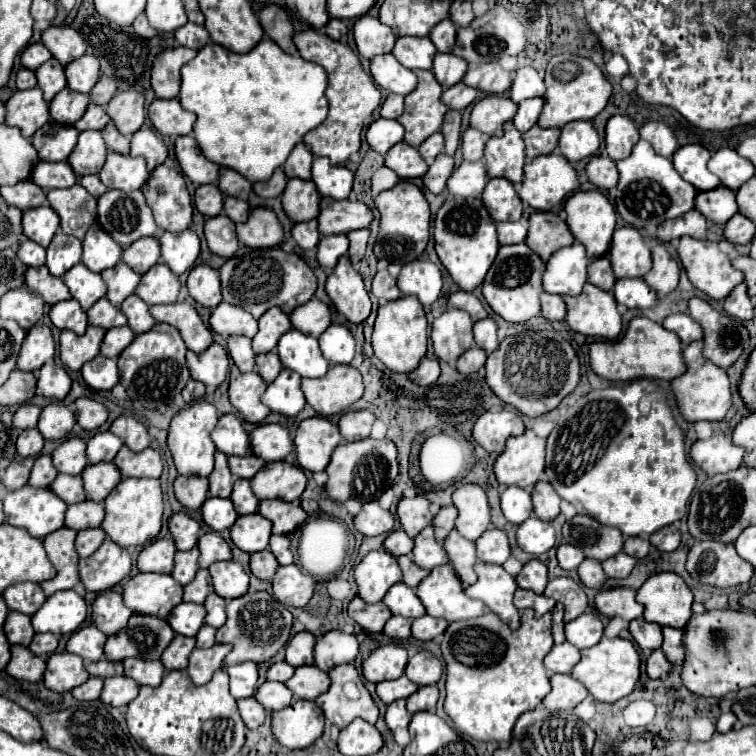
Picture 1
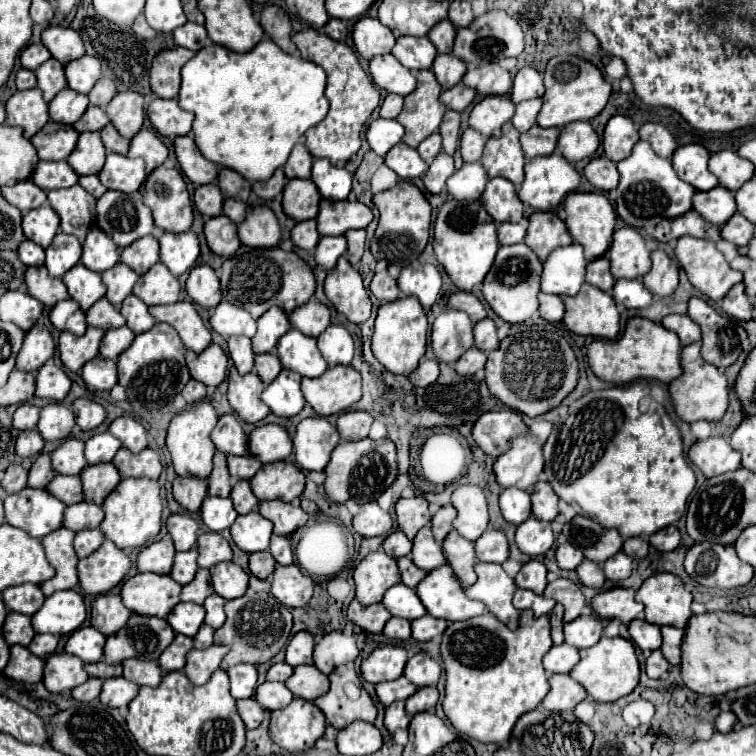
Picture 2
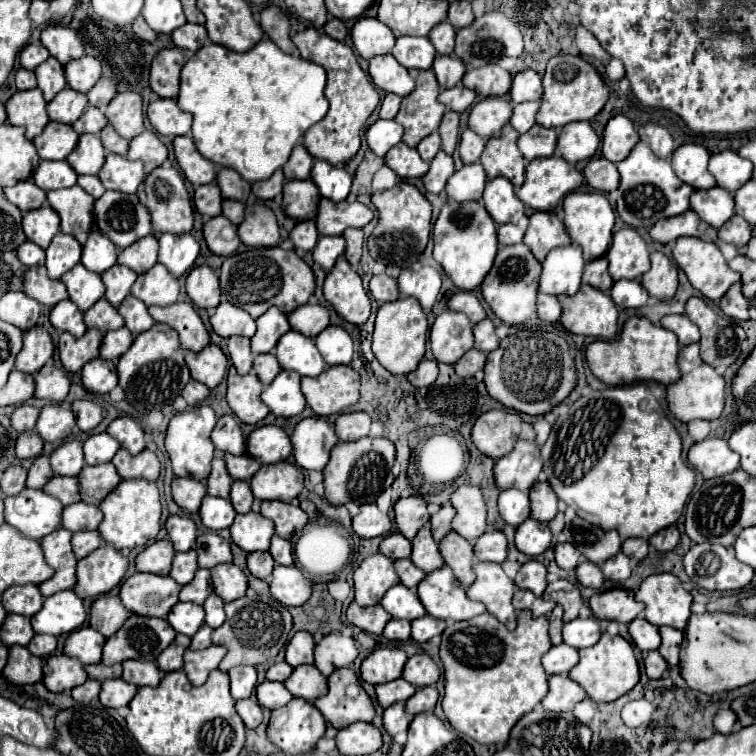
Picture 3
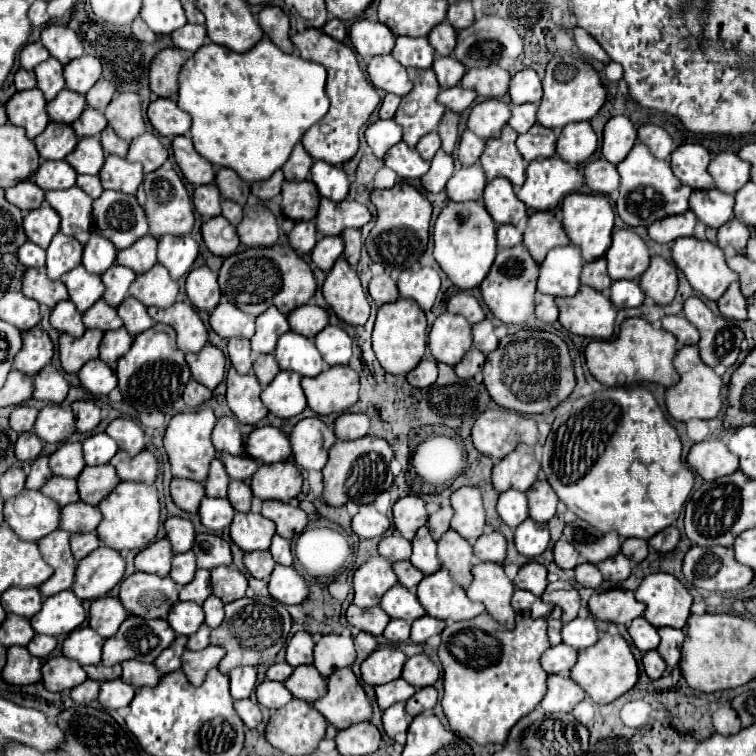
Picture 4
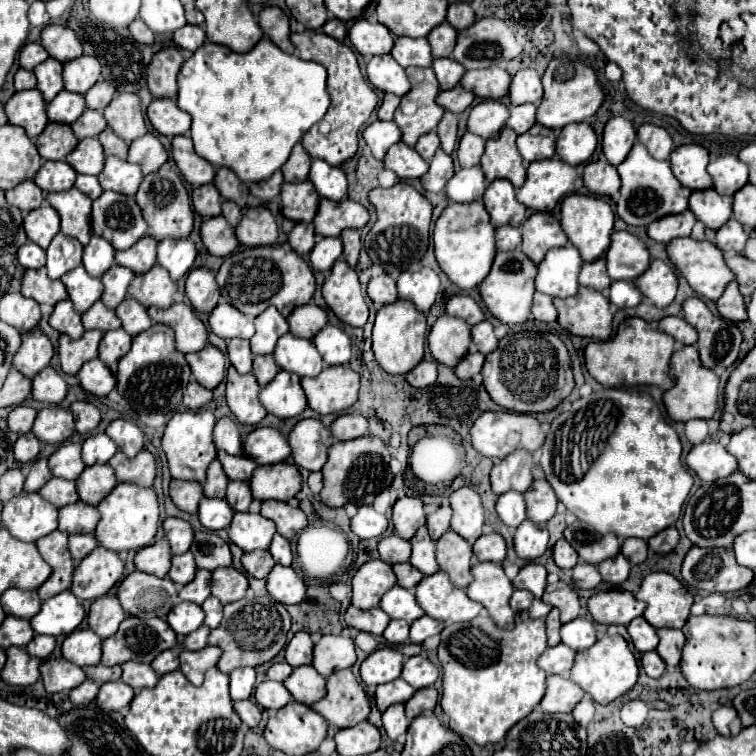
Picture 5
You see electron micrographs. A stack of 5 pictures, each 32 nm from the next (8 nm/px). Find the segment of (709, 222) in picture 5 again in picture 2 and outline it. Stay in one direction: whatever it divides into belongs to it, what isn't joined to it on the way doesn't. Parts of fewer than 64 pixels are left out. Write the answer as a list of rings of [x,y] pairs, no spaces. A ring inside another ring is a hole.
[[[716,186],[708,192],[698,192],[696,196],[692,196],[692,208],[698,210],[706,222],[714,226],[722,226],[736,212],[736,202],[730,190]]]

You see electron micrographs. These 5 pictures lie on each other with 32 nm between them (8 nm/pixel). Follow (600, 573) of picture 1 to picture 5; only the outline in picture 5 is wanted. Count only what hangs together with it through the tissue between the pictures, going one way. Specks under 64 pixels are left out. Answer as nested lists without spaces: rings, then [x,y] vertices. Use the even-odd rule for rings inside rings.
[[[578,562],[572,568],[572,582],[576,584],[576,588],[584,588],[584,590],[594,590],[600,584],[600,572],[596,570],[596,566],[586,564],[586,562]]]

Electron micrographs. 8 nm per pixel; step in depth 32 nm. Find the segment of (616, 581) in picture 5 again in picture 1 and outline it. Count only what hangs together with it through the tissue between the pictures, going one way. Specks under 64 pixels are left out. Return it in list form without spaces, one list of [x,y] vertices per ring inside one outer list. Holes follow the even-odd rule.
[[[620,552],[614,558],[604,560],[602,568],[604,568],[604,572],[606,572],[608,578],[628,578],[630,572],[632,572],[632,568],[634,568],[634,564],[636,564],[636,558]]]

